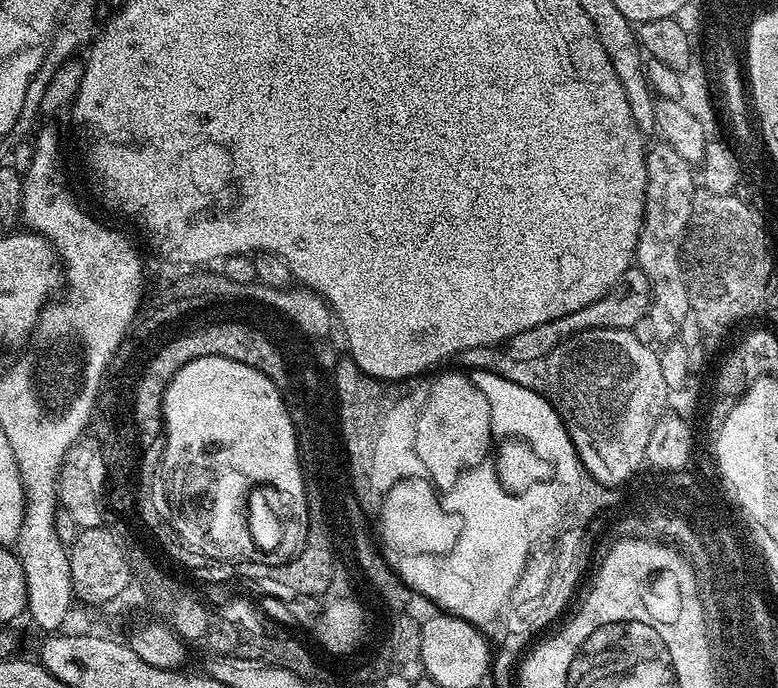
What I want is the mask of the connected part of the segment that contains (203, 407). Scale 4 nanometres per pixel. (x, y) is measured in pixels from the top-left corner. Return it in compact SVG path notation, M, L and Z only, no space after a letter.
M211 356L210 358L198 358L194 362L190 362L186 366L182 366L182 370L178 370L174 374L168 388L164 392L164 406L162 409L162 419L164 421L164 434L168 437L168 447L166 450L173 454L179 454L182 451L199 450L208 446L226 446L229 450L234 450L234 454L240 464L244 465L244 469L255 477L260 486L273 488L278 495L284 499L283 503L294 513L294 518L307 521L308 518L308 503L306 502L306 494L304 493L304 469L301 465L300 448L297 444L296 425L292 418L292 413L289 406L284 405L285 393L276 387L270 377L262 374L258 370L254 370L250 366L246 366L242 362L234 362L230 358L218 358Z

